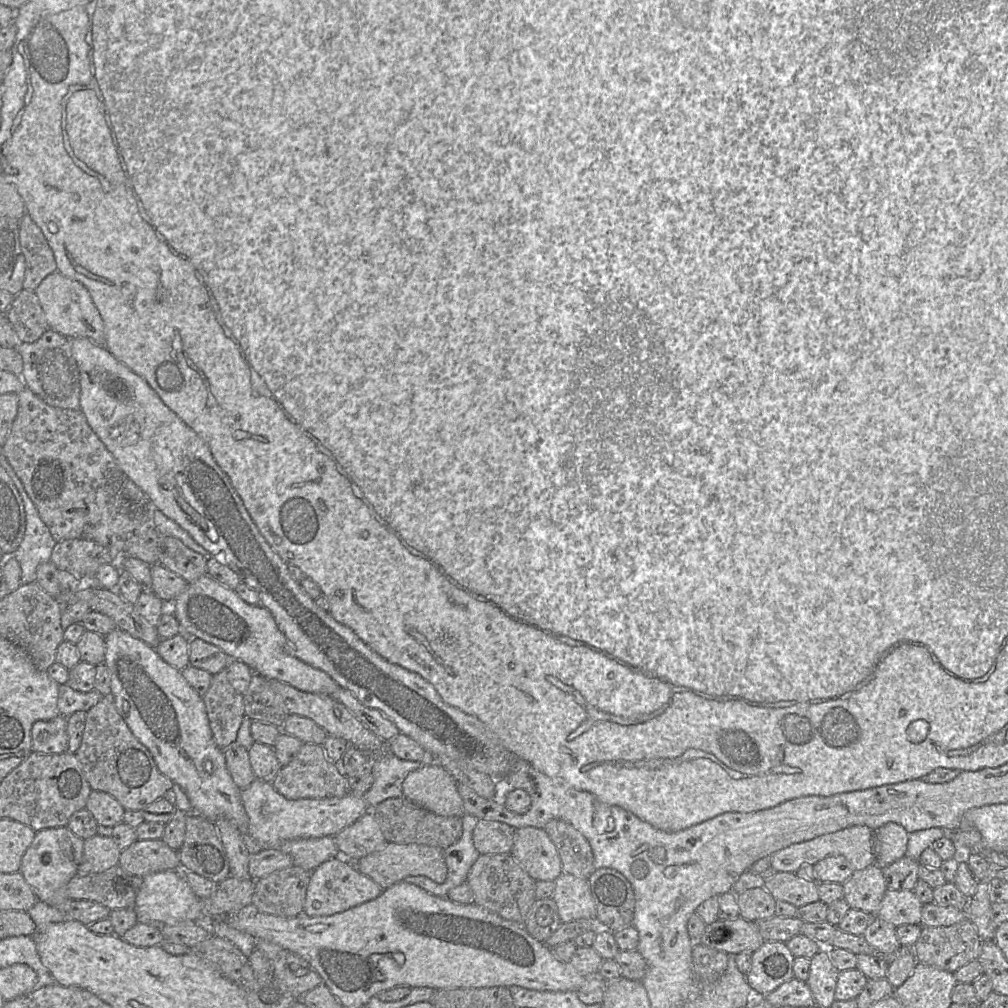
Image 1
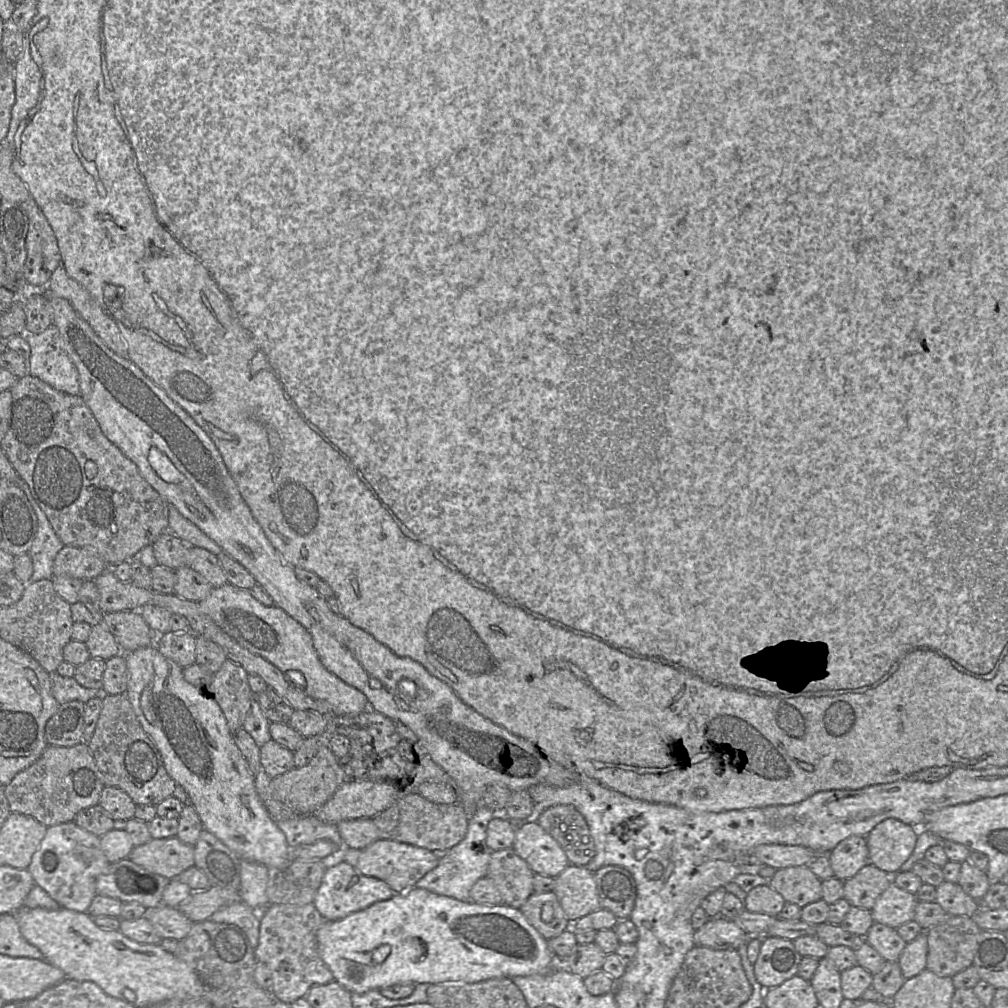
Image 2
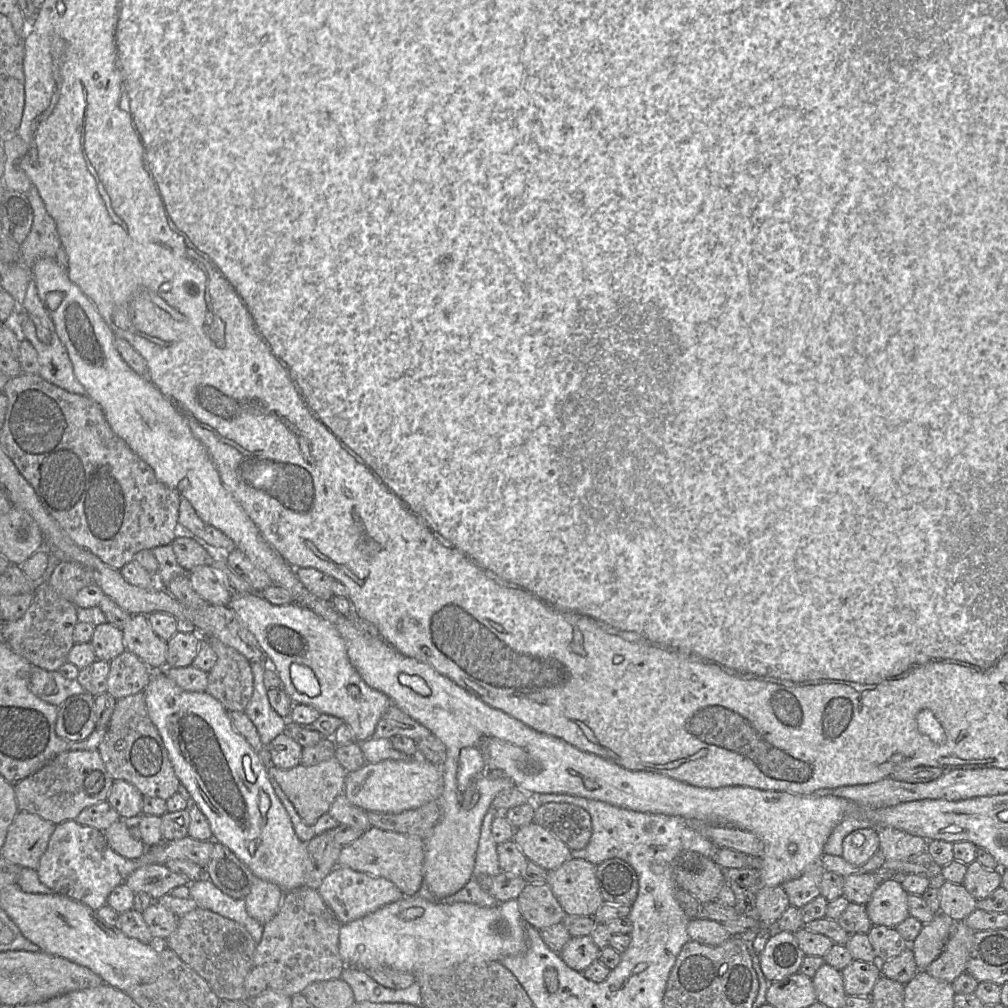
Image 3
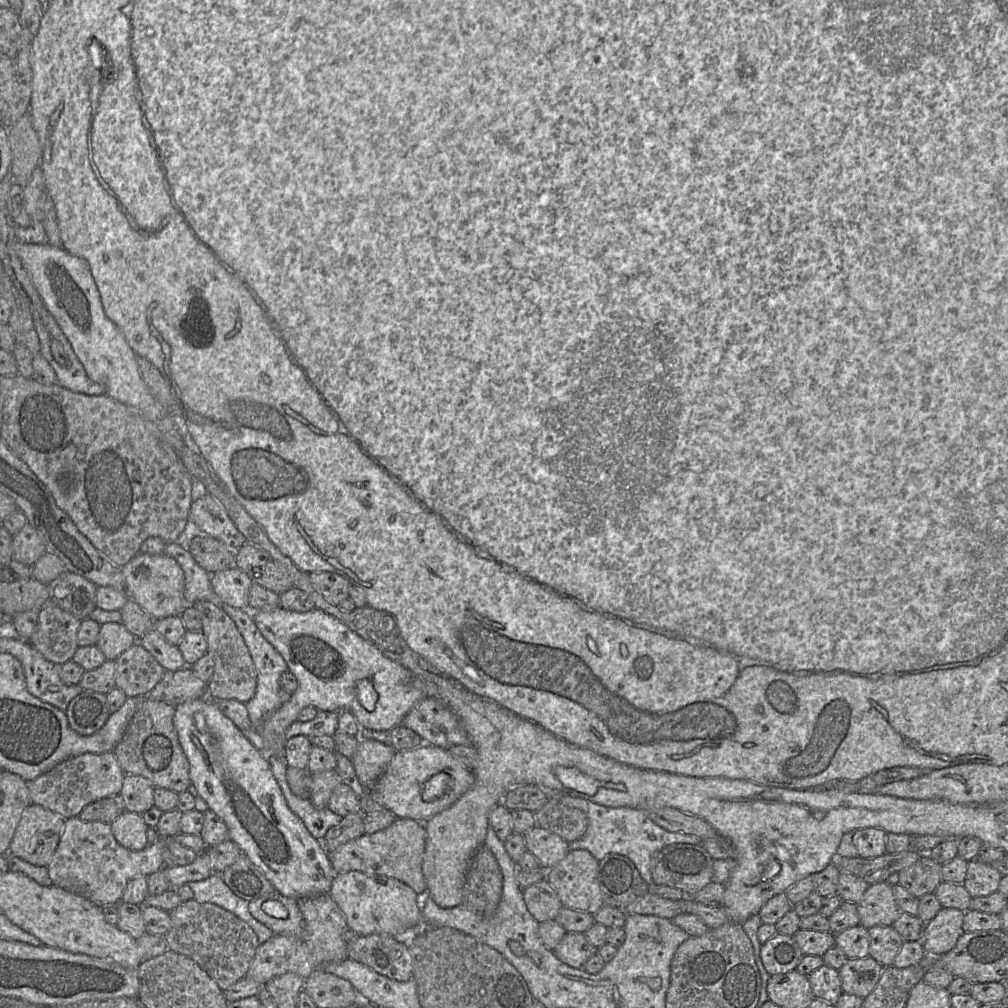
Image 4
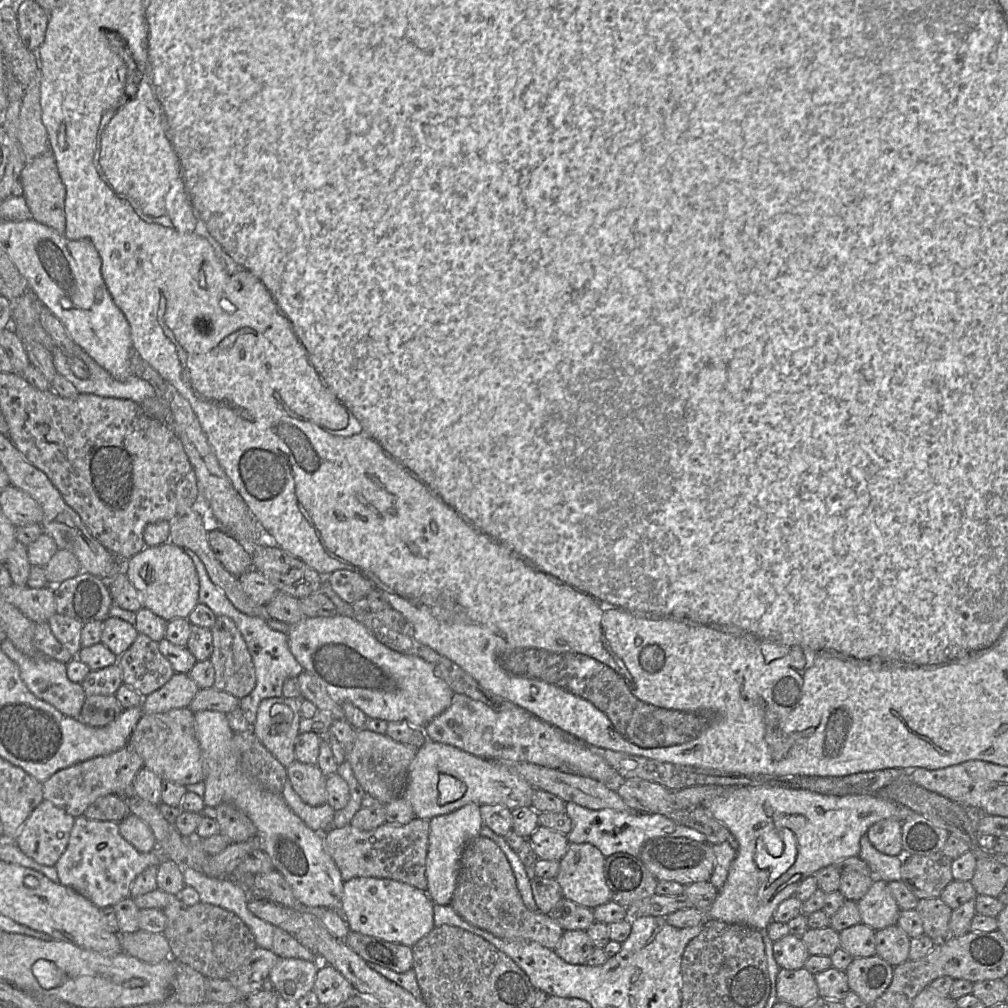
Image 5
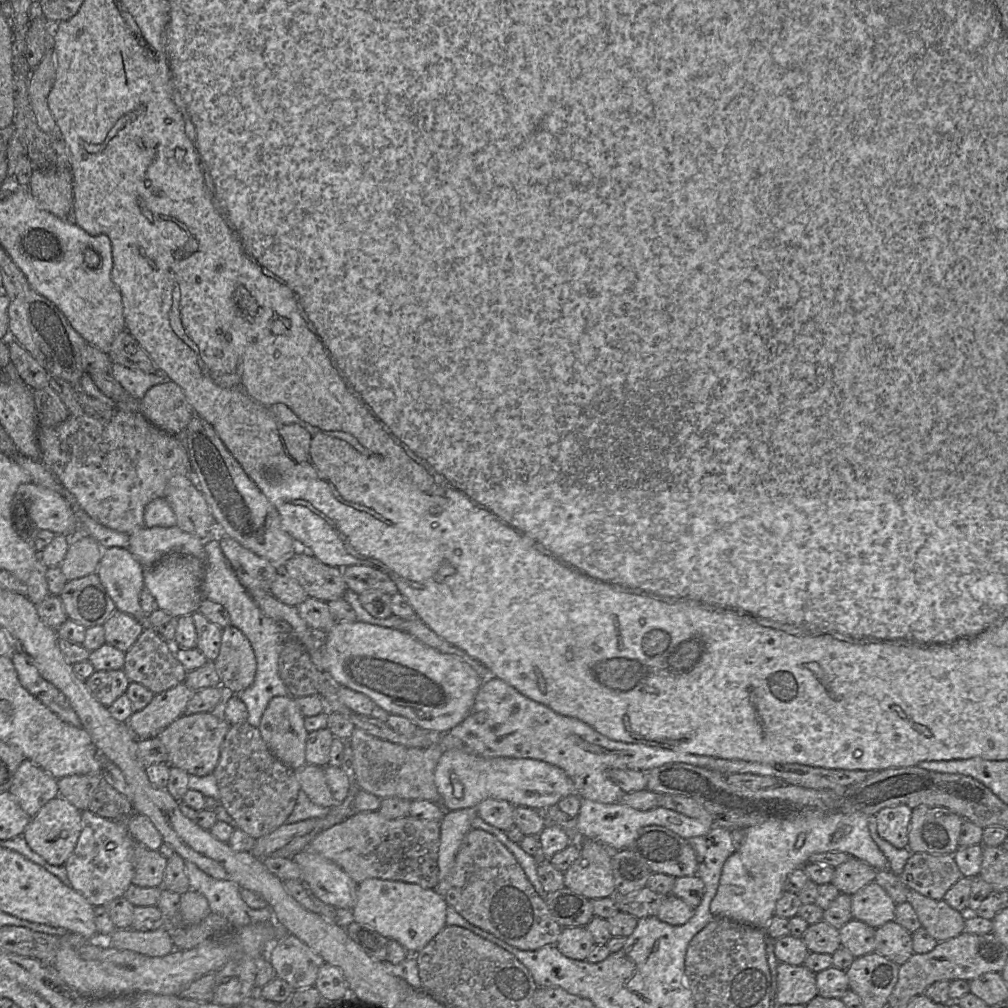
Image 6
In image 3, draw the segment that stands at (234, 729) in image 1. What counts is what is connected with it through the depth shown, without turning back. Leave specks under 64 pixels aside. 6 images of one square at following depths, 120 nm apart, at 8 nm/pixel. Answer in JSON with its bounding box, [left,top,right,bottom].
[203,638,253,711]

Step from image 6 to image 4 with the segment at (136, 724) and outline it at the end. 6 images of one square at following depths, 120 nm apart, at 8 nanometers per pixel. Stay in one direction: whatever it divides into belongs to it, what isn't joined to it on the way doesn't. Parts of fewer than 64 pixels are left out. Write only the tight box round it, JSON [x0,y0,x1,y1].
[147,666,206,705]

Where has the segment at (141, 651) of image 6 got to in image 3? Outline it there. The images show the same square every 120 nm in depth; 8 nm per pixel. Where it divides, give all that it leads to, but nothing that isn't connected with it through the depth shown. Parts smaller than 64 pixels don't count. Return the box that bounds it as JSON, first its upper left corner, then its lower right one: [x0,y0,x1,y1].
[106,650,153,699]

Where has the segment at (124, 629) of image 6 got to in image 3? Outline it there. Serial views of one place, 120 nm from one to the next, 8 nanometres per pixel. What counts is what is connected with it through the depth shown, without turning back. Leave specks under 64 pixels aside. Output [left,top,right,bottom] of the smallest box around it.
[90,622,126,662]

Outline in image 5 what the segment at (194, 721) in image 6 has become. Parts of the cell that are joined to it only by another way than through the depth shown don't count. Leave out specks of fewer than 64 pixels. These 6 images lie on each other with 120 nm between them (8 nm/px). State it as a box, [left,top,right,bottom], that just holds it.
[128,707,205,786]

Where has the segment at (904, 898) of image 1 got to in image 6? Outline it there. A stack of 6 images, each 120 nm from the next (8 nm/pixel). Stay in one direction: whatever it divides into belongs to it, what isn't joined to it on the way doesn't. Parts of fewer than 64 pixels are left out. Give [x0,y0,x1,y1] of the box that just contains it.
[851,881,896,929]

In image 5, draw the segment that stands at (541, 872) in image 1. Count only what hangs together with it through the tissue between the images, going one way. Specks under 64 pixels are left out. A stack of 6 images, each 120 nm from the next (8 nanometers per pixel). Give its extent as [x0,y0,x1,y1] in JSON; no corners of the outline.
[528,826,570,861]

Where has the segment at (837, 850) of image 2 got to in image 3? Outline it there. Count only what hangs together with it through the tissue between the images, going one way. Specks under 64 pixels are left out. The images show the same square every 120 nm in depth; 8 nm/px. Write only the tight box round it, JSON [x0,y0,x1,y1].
[842,828,879,867]

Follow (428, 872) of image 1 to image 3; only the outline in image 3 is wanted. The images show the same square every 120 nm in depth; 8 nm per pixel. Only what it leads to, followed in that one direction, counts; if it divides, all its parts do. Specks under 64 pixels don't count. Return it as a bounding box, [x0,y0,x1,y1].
[337,826,426,896]

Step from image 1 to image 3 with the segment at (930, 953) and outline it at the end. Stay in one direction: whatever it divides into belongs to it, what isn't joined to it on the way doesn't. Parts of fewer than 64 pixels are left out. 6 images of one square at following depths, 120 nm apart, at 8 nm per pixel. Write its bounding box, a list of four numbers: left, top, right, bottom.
[926,921,975,983]

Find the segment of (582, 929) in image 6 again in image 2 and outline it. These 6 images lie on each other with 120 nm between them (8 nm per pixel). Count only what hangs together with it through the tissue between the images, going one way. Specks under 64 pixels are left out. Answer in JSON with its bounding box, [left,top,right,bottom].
[560,942,606,979]

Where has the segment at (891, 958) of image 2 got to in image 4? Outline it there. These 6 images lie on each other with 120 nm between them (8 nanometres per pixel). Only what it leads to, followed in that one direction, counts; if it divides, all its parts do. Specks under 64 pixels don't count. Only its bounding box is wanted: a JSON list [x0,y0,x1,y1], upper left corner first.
[868,926,905,967]

